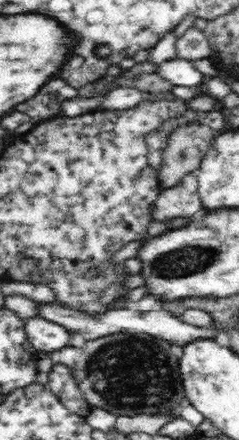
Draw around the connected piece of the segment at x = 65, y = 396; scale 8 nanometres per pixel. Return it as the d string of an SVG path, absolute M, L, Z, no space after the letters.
M54 362L51 365L50 371L47 371L49 376L47 384L63 400L64 406L72 413L86 418L91 412L92 405L84 398L84 394L82 394L82 390L78 387L78 382L76 382L72 373L74 373L72 366Z

